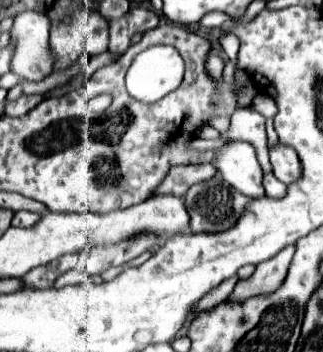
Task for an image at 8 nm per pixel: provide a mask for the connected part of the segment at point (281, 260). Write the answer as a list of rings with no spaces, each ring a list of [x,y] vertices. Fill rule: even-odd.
[[[287,245],[275,257],[259,263],[249,279],[237,281],[235,291],[227,299],[249,299],[251,295],[263,295],[267,291],[275,291],[275,287],[279,287],[287,275],[293,253],[295,245]]]

